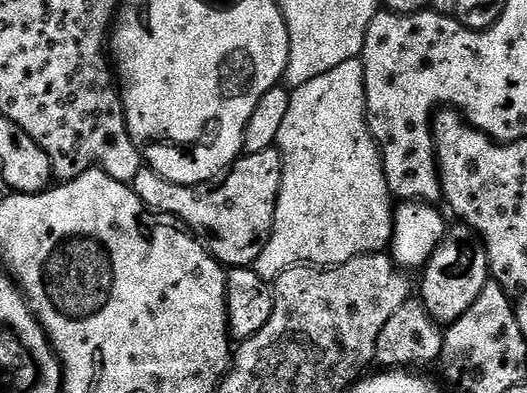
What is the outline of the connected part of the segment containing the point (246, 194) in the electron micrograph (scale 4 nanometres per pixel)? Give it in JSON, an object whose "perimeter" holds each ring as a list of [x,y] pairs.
{"perimeter":[[[273,148],[239,156],[238,160],[222,176],[199,185],[172,183],[161,177],[156,170],[144,167],[134,176],[132,188],[134,194],[141,199],[147,210],[153,211],[155,214],[167,213],[170,217],[179,217],[183,221],[181,224],[193,236],[197,237],[206,246],[206,250],[217,261],[221,261],[223,266],[250,267],[253,266],[255,259],[260,255],[260,251],[264,251],[264,247],[272,235],[272,227],[276,219],[276,203],[280,191],[281,173],[282,157],[277,148]]]}

